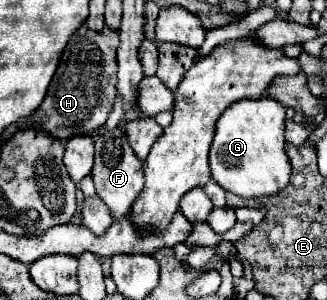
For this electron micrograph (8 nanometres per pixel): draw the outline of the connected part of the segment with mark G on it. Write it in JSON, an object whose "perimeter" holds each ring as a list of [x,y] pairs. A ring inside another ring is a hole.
{"perimeter":[[[272,98],[258,100],[240,100],[228,106],[216,122],[216,134],[210,146],[210,174],[212,178],[228,192],[254,198],[254,196],[270,196],[288,186],[290,178],[290,162],[284,152],[284,106]]]}

